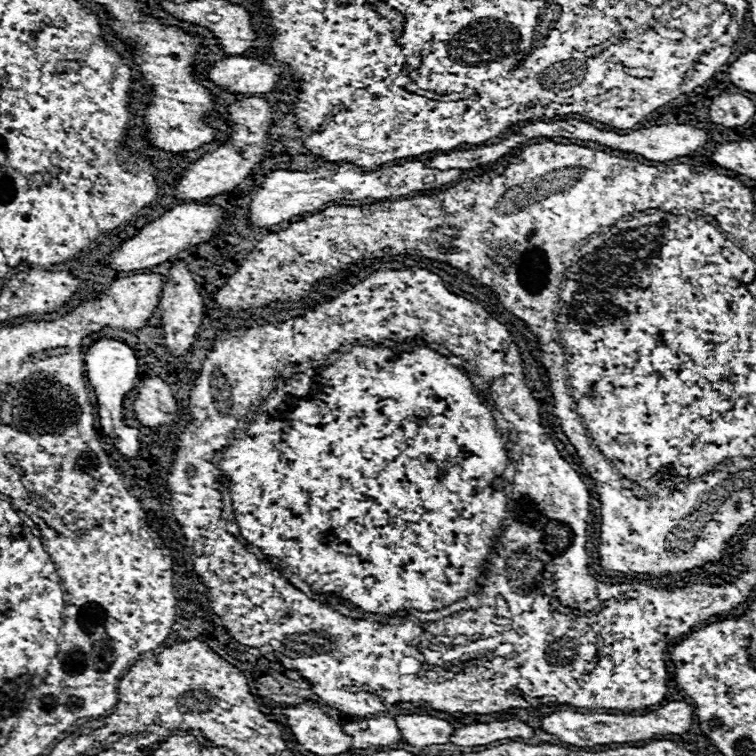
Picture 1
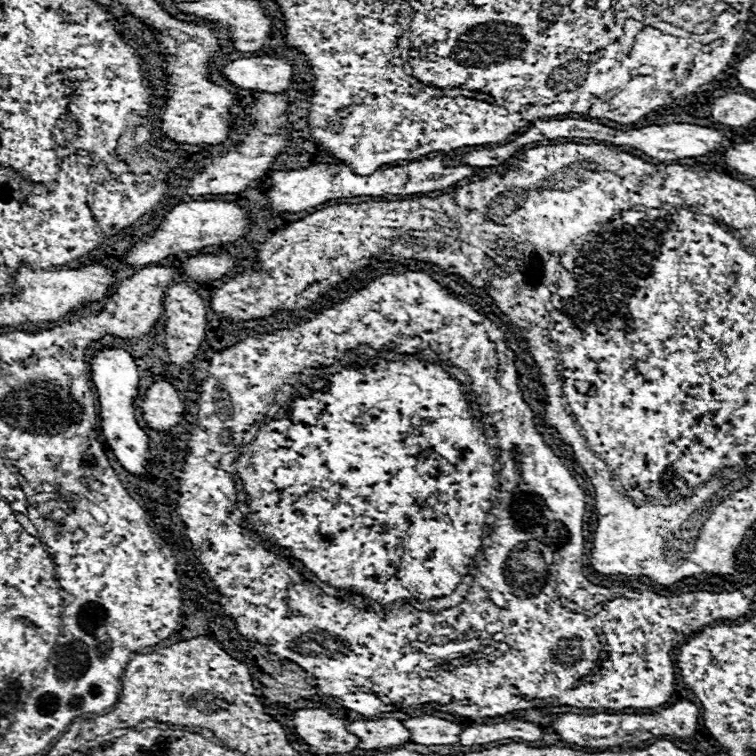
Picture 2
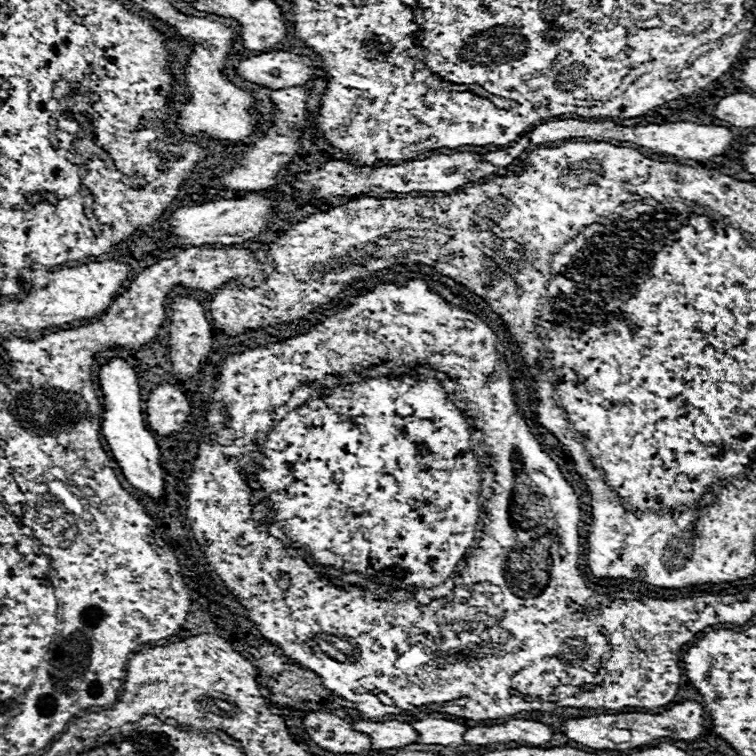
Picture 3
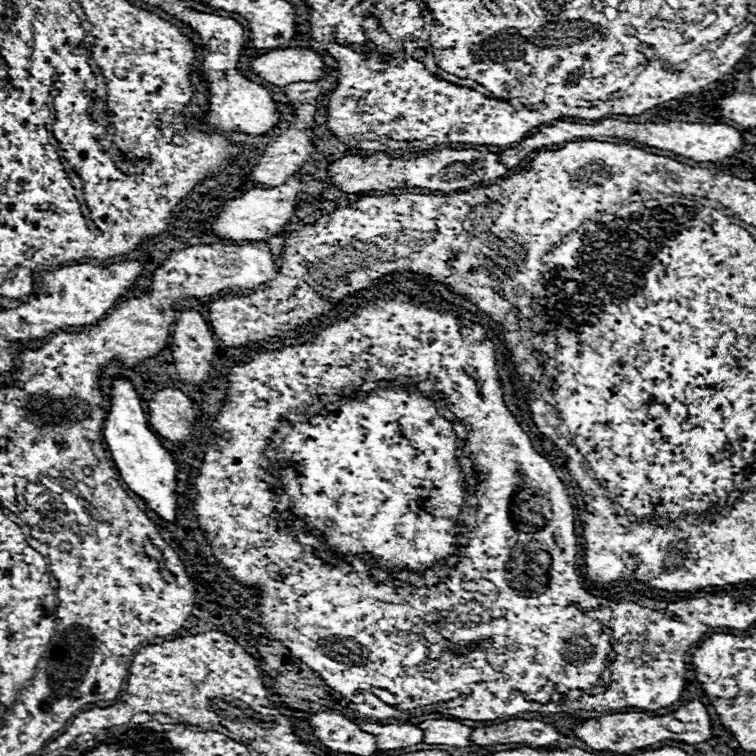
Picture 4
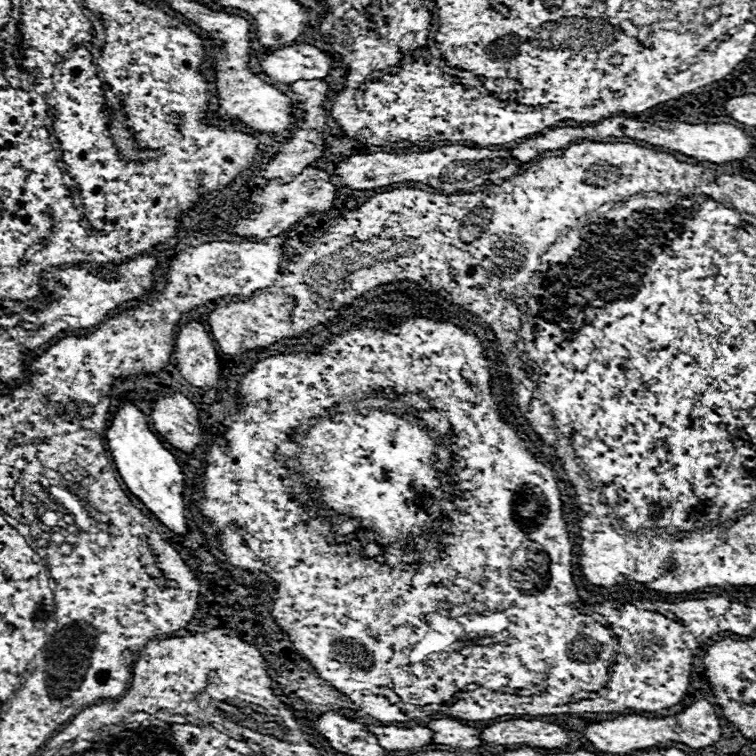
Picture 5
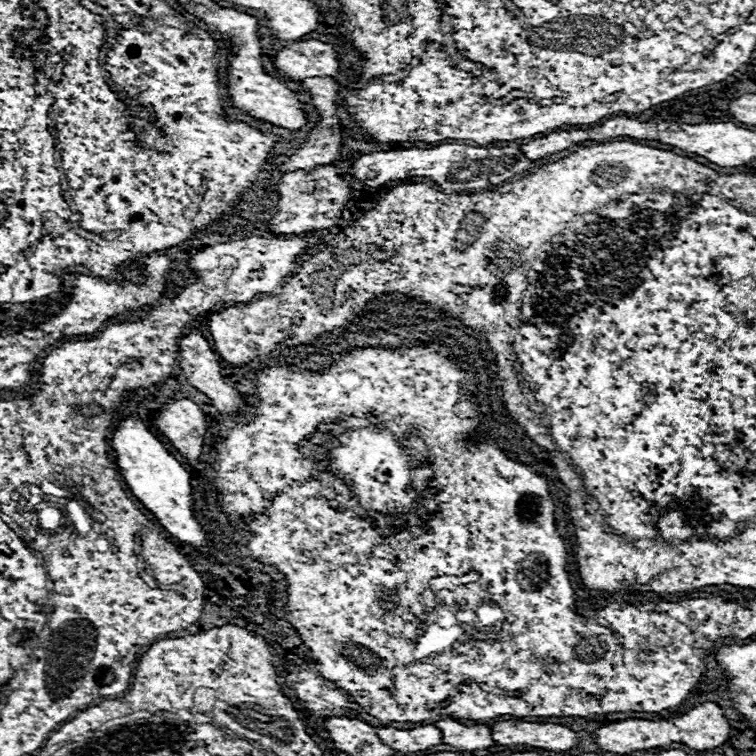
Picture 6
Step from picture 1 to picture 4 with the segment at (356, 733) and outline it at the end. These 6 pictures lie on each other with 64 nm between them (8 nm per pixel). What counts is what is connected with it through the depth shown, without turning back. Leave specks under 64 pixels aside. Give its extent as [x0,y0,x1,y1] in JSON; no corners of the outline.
[360,724,424,750]

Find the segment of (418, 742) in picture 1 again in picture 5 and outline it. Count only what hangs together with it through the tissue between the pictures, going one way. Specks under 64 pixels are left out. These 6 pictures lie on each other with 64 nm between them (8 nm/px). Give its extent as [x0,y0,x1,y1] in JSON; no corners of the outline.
[426,718,482,750]

